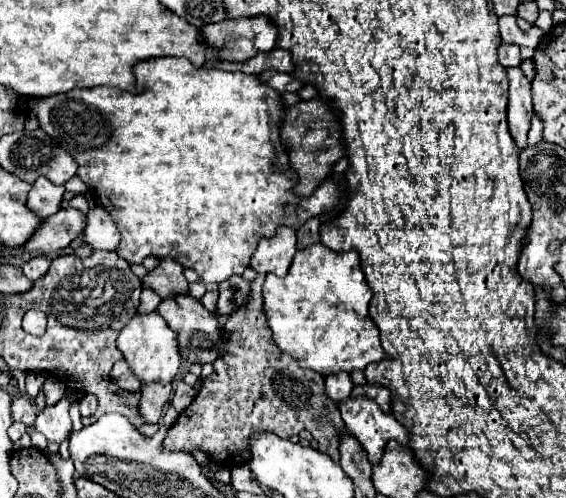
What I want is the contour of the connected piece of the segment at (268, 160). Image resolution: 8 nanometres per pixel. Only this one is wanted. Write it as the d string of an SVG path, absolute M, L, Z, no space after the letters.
M173 56L141 60L137 62L137 66L133 66L133 72L135 72L135 86L143 88L143 92L139 94L123 92L109 86L99 86L99 88L77 88L77 90L71 90L69 94L53 94L49 98L29 100L31 112L39 120L39 128L45 130L63 150L67 150L75 158L75 162L79 164L77 176L91 188L91 192L97 198L103 198L103 208L111 214L113 222L117 224L121 232L121 242L115 252L121 258L125 258L129 264L143 262L145 256L173 258L181 266L193 268L199 274L201 282L219 284L227 280L231 274L243 274L243 270L249 266L249 260L257 248L259 238L263 236L271 238L277 226L287 224L291 228L299 228L311 216L319 216L321 212L329 212L339 206L339 192L333 182L323 182L309 198L295 198L291 194L291 188L295 186L295 180L293 180L295 174L289 170L289 166L285 166L289 158L283 152L279 142L279 120L281 120L283 106L279 102L279 94L271 90L267 84L261 84L257 76L247 76L243 72L223 72L217 68L195 68L187 58L173 58Z

